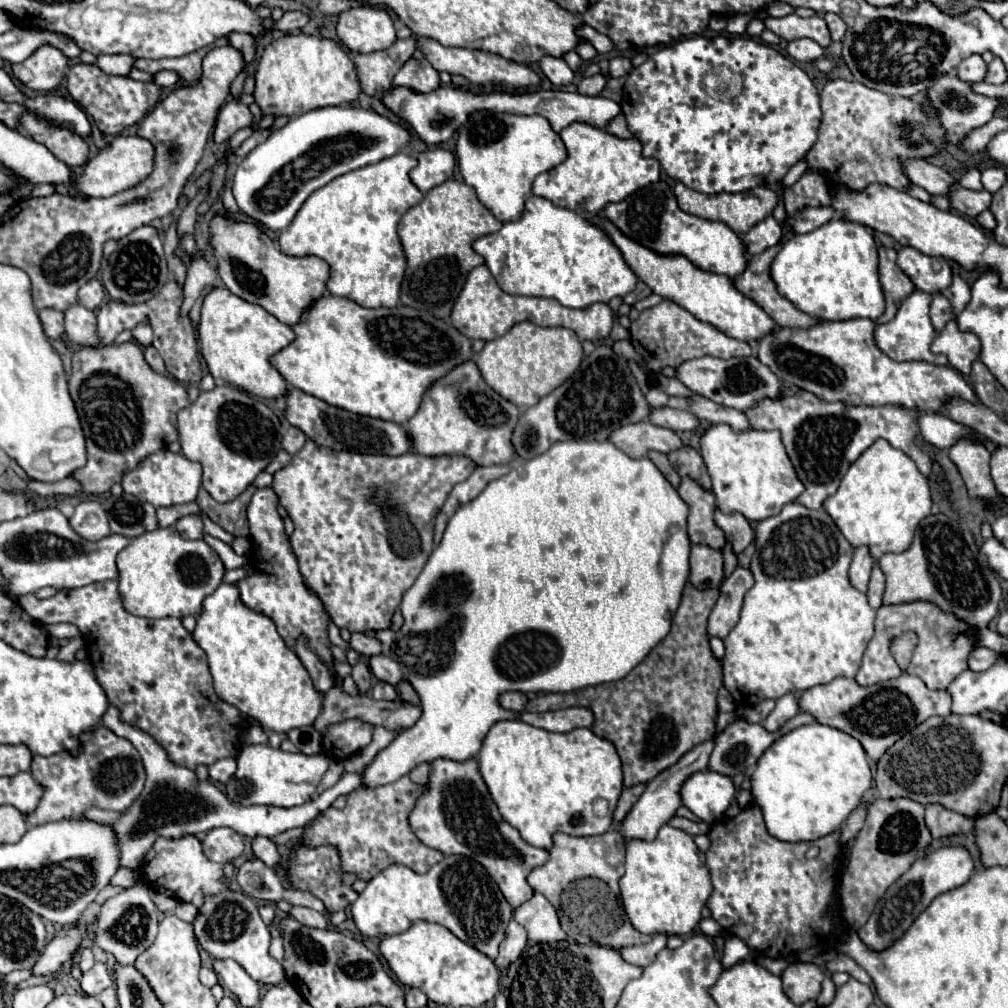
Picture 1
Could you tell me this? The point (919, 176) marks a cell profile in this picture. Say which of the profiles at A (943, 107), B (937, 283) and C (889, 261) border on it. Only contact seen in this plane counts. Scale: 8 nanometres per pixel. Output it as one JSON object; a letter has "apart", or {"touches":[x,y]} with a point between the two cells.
{"A":"apart","B":"apart","C":"apart"}

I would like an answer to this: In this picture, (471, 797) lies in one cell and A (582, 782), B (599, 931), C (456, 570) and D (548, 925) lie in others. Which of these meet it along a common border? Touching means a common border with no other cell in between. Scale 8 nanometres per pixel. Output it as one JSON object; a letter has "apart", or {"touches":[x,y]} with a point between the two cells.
{"A":{"touches":[501,814]},"B":{"touches":[533,868]},"C":{"touches":[452,759]},"D":{"touches":[524,901]}}

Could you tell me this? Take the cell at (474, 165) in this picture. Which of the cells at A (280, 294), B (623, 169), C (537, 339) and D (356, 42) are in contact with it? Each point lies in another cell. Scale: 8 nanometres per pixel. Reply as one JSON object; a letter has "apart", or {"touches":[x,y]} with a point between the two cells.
{"A":"apart","B":{"touches":[552,167]},"C":"apart","D":"apart"}

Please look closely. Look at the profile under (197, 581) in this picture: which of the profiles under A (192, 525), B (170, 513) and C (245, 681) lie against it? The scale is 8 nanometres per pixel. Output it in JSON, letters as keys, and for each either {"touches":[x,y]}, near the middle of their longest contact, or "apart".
{"A":{"touches":[186,537]},"B":{"touches":[166,527]},"C":{"touches":[207,596]}}

